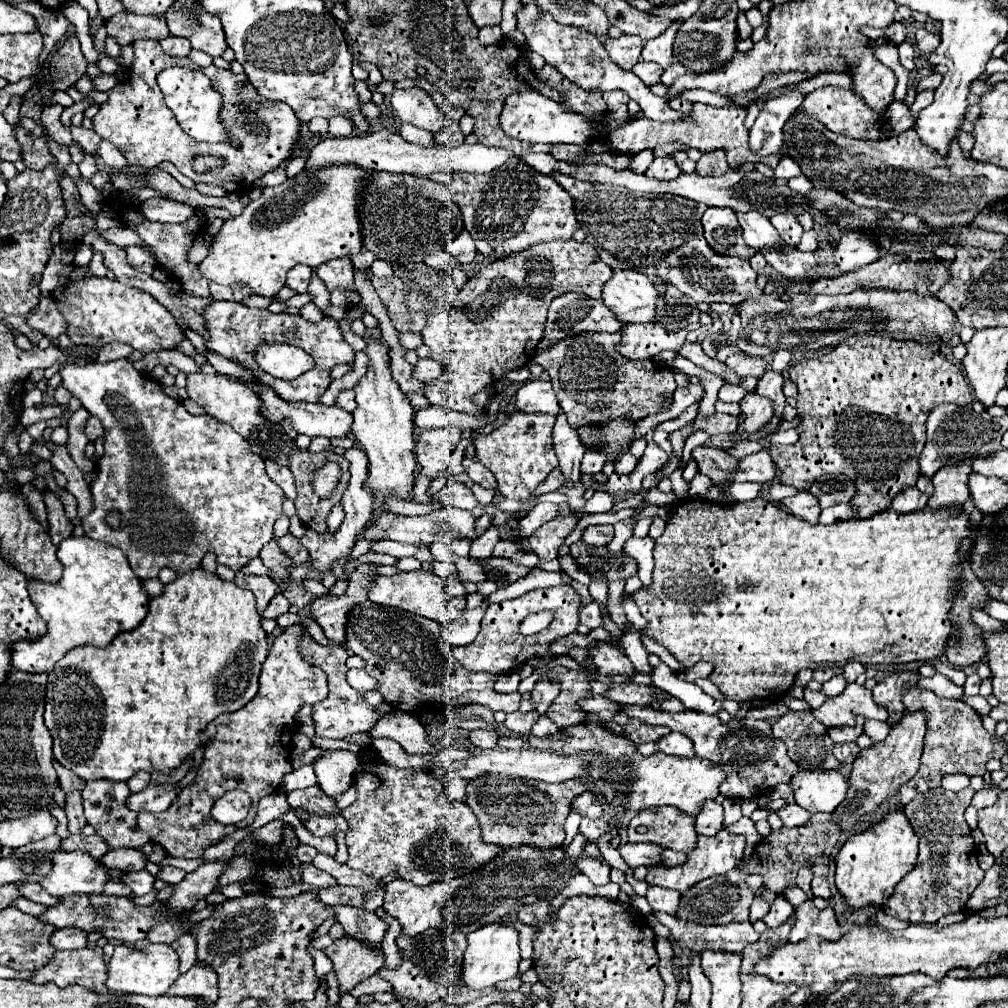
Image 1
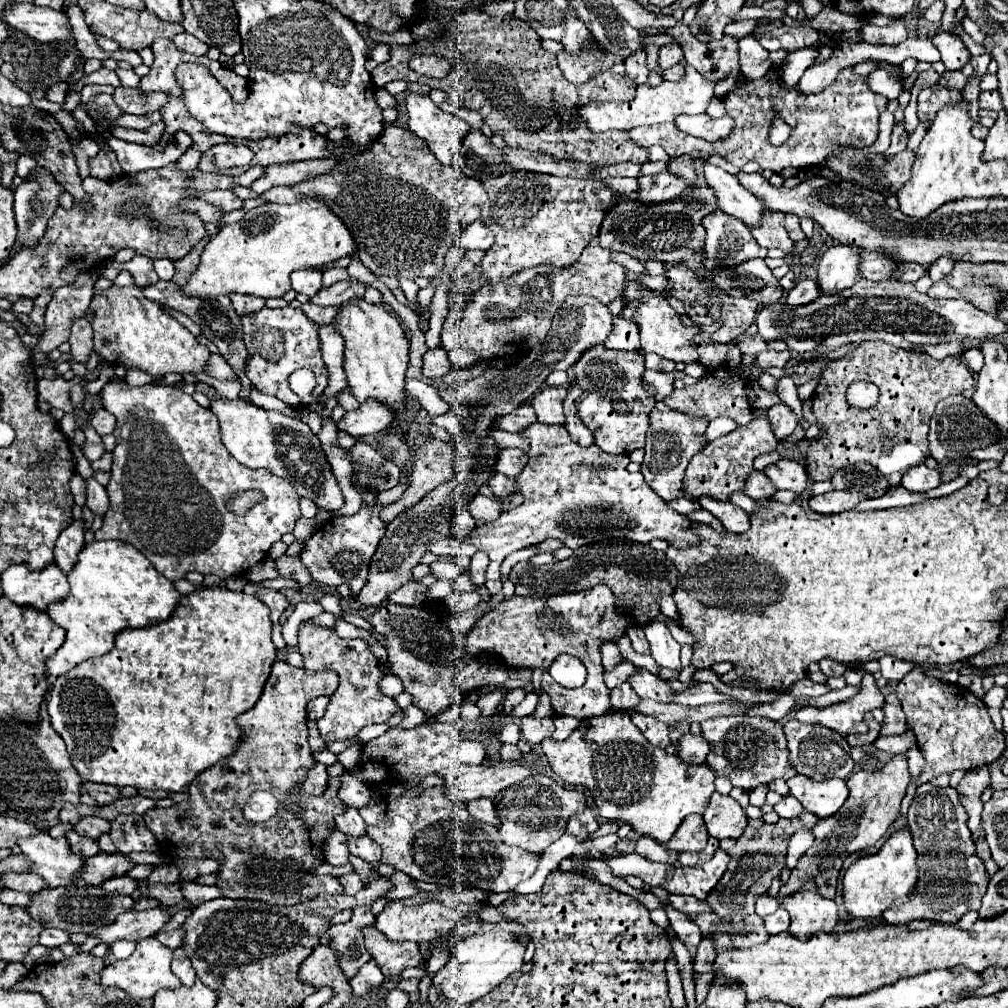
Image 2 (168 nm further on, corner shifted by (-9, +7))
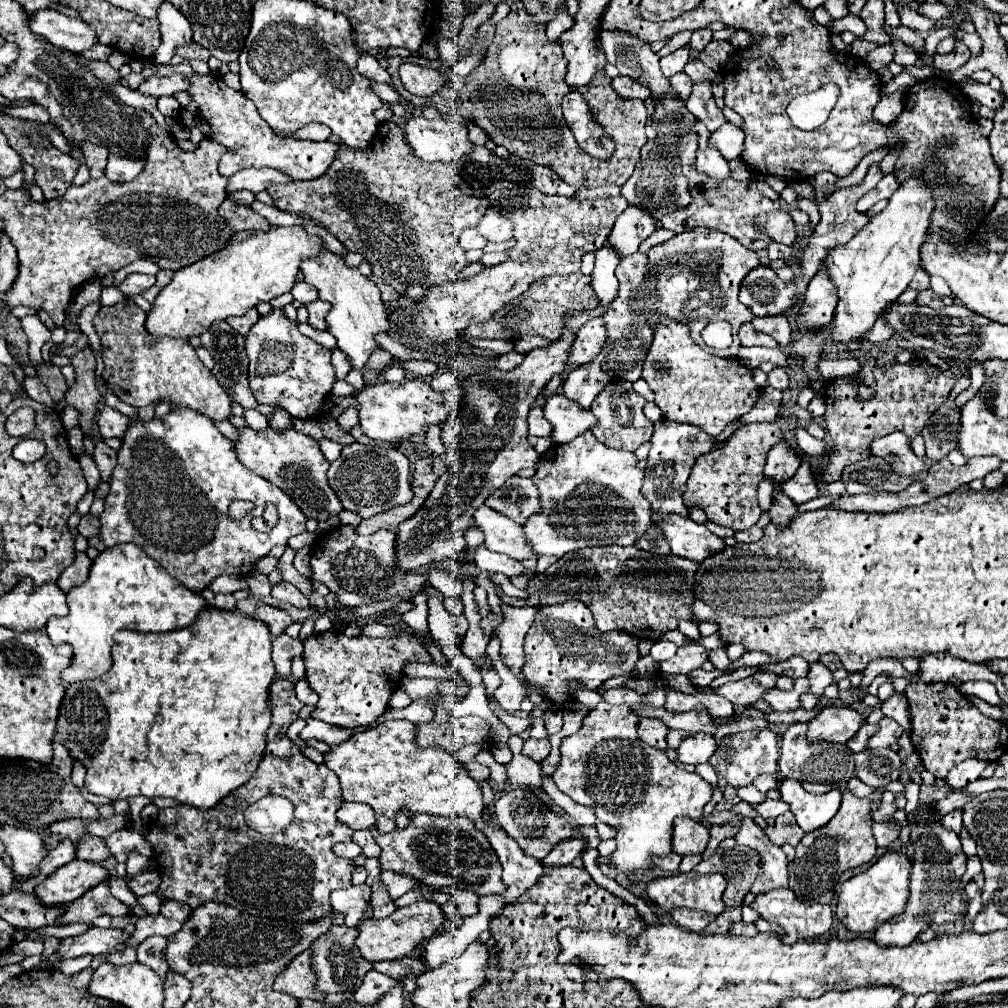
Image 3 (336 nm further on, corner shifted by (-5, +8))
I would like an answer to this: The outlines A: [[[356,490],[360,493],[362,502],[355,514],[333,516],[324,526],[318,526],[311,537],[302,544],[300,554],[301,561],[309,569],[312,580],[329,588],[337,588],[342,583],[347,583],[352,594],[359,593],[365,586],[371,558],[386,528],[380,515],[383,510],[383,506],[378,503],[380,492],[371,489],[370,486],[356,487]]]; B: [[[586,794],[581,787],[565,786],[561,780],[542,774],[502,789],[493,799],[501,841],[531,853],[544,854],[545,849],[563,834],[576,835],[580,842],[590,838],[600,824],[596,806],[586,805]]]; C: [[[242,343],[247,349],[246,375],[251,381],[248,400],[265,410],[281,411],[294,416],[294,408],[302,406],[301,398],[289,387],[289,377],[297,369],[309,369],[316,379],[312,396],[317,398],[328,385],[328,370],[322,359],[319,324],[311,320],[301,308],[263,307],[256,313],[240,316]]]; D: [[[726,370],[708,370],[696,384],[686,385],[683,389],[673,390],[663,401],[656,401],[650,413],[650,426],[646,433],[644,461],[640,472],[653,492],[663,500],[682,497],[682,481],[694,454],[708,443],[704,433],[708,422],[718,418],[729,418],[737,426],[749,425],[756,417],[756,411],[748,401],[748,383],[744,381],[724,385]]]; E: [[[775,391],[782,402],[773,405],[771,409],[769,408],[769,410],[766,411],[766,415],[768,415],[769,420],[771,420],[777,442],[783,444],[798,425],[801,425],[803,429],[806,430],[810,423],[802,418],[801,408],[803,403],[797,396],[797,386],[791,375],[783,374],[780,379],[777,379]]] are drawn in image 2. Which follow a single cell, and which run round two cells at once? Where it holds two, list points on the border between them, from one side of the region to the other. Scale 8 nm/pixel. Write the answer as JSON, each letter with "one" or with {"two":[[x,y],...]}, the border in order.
{"A":"one","B":{"two":[[586,805],[567,821],[566,833]]},"C":{"two":[[251,384],[265,395],[275,396],[294,407]]},"D":{"two":[[662,402],[689,417],[703,418],[707,422]]},"E":{"two":[[782,402],[792,410],[799,419],[800,424]]}}

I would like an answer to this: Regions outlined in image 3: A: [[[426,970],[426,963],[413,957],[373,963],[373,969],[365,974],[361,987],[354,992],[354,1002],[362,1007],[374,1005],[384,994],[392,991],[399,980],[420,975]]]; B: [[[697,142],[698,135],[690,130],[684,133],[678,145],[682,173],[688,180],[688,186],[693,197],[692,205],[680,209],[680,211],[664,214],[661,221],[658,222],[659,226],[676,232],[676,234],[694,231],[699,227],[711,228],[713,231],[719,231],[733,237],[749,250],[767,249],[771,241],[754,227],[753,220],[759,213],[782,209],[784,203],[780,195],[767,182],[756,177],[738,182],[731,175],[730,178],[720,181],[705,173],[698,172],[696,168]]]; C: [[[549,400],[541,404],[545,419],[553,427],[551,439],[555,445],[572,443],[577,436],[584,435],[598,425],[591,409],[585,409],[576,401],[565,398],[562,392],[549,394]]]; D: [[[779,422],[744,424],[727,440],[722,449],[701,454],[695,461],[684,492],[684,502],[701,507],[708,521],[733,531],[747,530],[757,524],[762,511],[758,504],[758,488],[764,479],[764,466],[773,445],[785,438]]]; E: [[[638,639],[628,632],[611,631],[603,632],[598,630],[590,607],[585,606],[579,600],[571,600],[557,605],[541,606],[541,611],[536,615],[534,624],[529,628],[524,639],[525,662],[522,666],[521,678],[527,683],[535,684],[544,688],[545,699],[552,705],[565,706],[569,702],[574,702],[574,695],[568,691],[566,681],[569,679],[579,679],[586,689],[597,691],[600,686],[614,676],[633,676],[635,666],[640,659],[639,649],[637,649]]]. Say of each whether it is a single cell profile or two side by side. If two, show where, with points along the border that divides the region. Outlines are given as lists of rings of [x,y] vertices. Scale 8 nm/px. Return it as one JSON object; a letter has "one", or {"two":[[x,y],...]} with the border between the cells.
{"A":{"two":[[373,969],[391,975],[398,980]]},"B":"one","C":"one","D":"one","E":"one"}

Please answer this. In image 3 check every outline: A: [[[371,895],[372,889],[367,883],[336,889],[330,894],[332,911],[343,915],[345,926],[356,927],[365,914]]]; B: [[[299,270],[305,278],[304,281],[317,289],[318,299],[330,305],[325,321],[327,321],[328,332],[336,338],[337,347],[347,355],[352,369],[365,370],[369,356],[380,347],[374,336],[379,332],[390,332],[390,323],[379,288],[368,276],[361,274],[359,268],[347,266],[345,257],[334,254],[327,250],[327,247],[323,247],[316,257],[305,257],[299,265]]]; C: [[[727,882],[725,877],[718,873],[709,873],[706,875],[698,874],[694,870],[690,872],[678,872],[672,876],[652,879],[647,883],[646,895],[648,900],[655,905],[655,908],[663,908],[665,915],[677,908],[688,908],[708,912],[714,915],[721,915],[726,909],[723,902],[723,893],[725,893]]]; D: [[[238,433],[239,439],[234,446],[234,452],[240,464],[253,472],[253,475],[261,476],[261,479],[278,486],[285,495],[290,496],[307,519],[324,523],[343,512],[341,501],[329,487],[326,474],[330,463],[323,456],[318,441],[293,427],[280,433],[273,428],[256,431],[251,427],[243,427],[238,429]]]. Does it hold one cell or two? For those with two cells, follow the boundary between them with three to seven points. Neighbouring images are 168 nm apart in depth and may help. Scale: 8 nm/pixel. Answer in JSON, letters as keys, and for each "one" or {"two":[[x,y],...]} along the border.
{"A":"one","B":"one","C":"one","D":"one"}

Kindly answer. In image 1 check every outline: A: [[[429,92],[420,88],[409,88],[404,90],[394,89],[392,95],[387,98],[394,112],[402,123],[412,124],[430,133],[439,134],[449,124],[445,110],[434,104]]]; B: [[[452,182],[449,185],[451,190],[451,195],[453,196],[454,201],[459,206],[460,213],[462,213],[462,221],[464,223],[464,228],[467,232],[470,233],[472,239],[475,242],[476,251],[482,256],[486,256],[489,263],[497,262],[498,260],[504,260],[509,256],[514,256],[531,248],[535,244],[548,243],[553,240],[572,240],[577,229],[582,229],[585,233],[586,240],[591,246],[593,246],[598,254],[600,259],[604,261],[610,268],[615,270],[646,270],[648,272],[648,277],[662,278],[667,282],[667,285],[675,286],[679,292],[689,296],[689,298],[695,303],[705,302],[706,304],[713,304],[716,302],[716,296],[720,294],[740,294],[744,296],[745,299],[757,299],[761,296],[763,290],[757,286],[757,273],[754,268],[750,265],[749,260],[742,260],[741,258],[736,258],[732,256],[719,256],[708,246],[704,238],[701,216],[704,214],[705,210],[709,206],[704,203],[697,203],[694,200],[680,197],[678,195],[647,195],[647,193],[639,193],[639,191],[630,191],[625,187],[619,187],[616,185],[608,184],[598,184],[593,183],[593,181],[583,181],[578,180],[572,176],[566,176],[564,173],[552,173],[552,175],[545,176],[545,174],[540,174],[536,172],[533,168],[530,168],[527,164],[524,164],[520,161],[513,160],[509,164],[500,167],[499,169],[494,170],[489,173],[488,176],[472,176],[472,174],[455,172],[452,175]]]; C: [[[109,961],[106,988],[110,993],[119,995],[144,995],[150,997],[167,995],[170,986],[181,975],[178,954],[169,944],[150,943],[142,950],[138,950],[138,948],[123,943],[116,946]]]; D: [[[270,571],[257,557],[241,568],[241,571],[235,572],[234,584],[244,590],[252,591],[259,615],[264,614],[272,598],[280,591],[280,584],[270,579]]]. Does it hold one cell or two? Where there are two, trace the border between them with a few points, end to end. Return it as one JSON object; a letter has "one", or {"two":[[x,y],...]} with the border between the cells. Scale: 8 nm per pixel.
{"A":"one","B":{"two":[[551,175],[573,199],[575,217],[579,228]]},"C":"one","D":{"two":[[240,571],[248,574],[267,575],[269,577]]}}

